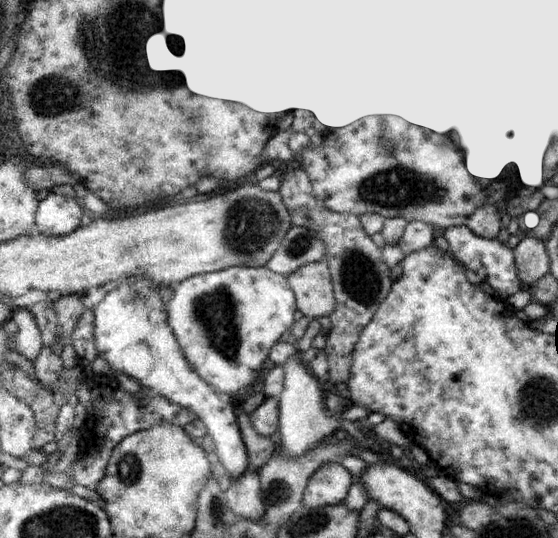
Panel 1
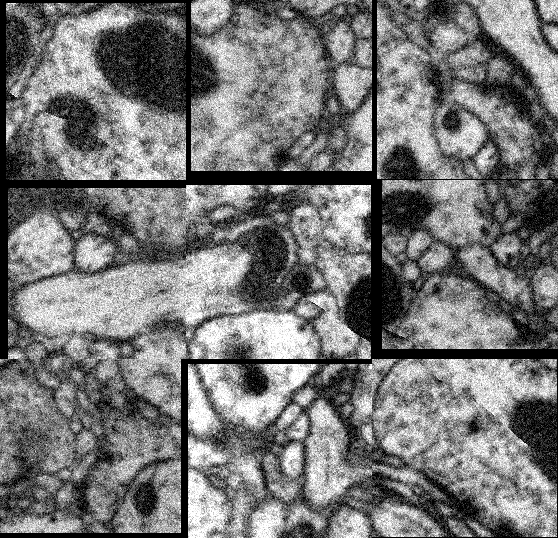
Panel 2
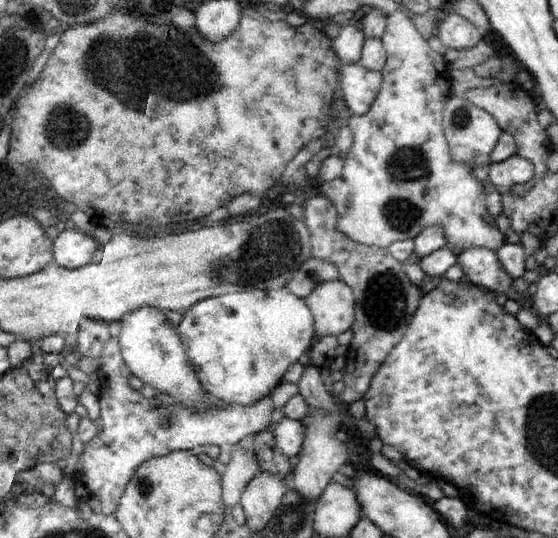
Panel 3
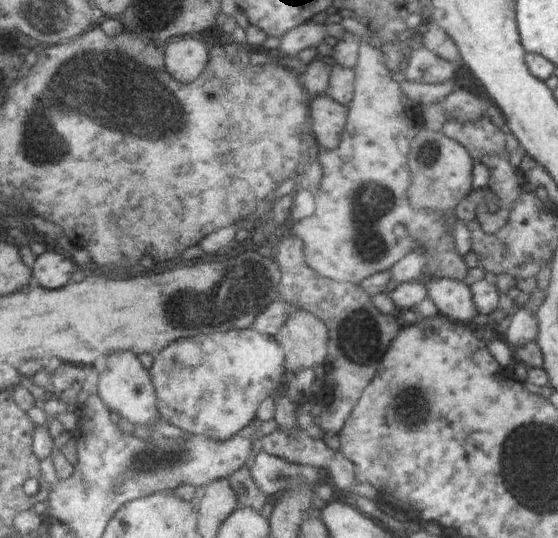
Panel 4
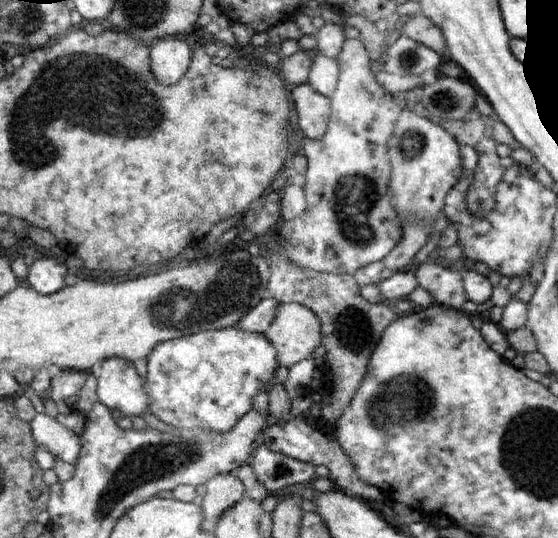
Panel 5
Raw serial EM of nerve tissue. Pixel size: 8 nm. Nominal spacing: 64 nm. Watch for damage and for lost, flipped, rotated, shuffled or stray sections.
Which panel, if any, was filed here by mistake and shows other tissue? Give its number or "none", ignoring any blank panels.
none

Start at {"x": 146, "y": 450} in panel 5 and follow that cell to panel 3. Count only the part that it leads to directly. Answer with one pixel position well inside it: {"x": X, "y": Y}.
{"x": 133, "y": 429}

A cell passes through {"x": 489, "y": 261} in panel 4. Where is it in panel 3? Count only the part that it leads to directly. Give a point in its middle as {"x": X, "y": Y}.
{"x": 554, "y": 202}

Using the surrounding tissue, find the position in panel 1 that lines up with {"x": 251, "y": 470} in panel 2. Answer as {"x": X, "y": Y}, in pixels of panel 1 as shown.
{"x": 227, "y": 427}

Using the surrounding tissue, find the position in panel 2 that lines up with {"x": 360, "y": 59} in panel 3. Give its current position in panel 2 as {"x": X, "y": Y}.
{"x": 352, "y": 54}

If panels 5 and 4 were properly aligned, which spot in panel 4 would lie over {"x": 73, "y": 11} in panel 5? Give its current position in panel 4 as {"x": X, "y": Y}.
{"x": 93, "y": 7}

